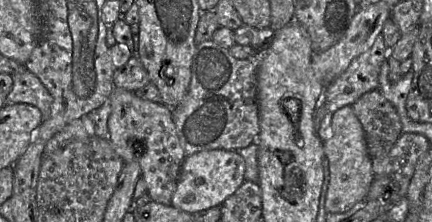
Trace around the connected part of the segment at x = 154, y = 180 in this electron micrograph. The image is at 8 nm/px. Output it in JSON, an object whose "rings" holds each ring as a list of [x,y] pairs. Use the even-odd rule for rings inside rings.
{"rings":[[[114,87],[109,101],[111,114],[108,120],[109,141],[124,163],[137,161],[140,177],[146,184],[146,194],[151,201],[171,205],[177,186],[181,165],[186,157],[177,135],[173,109],[139,98],[135,92]],[[136,149],[144,149],[137,153]]]}

